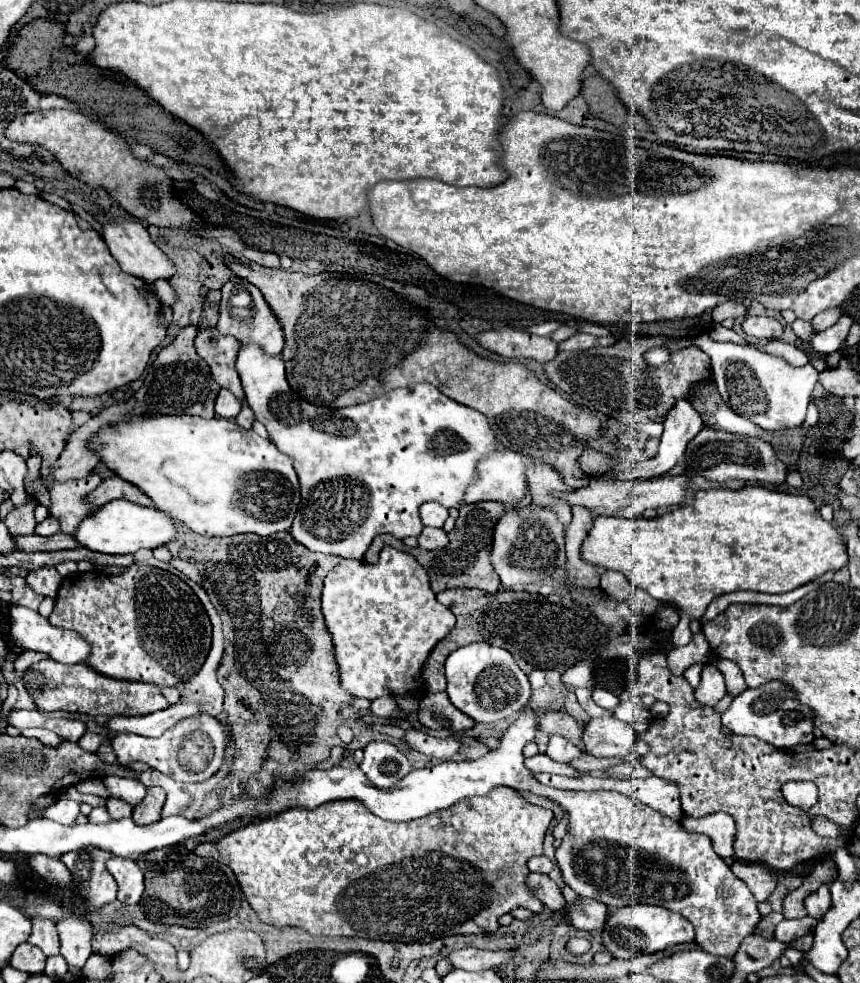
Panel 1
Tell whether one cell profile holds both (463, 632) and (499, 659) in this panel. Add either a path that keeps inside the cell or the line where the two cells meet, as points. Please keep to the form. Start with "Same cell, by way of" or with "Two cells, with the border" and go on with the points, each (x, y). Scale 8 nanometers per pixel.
Two cells, with the border (445, 691), (447, 687), (444, 669), (445, 662), (451, 652), (463, 646), (477, 642), (488, 642), (493, 646), (508, 650), (516, 659)

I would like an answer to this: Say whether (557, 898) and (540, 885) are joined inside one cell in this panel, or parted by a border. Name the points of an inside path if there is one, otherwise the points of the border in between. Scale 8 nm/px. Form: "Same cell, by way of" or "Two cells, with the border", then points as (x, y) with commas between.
Same cell, by way of (547, 890)

